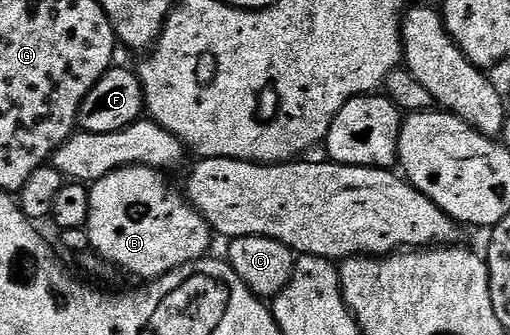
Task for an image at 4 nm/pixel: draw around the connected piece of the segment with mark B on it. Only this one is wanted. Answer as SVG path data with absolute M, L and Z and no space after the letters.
M126 165L122 169L112 171L108 175L104 175L99 181L93 182L89 186L90 190L90 210L88 211L88 219L86 220L86 230L90 236L90 248L98 256L110 262L111 265L119 270L127 269L130 273L135 273L136 276L142 277L138 279L153 279L155 277L163 277L166 273L171 273L173 269L178 269L182 265L188 264L190 261L200 261L207 256L206 253L210 249L210 237L212 238L212 230L210 224L202 218L202 214L186 200L181 192L178 193L172 186L166 182L167 174L160 169L152 167L144 167L143 165Z

